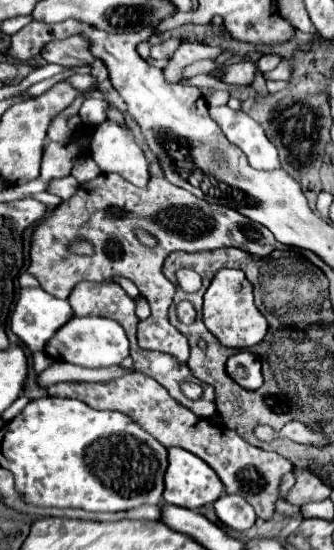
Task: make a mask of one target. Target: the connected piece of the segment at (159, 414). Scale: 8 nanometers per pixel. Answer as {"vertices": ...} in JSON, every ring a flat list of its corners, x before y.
{"vertices":[[130,373,108,383,56,383,48,387,48,393,52,397,80,399,94,409,104,407,110,411,132,413,128,417,140,423,164,447,182,447,198,455,200,459,204,459,222,479,226,493,242,495,254,507,260,519,268,521,274,515,274,505,282,495,280,481,284,473,292,471,292,463,276,453,268,453,268,451,248,445,238,433,234,433,232,429,226,429,224,425,216,421,210,423,208,419,196,417,190,409,178,405,178,401,174,401,156,379,143,373]]}

